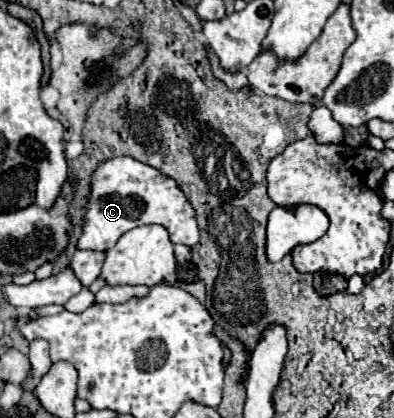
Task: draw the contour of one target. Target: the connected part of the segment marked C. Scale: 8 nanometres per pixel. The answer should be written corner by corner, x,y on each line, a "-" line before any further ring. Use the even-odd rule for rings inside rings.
126,156
100,162
90,176
90,198
86,204
82,236
76,240
76,248
100,252
110,250
124,232
144,224
164,226
174,244
198,244
194,208
186,202
186,196
178,190
178,184
172,178
162,178
162,174
158,174
152,166

